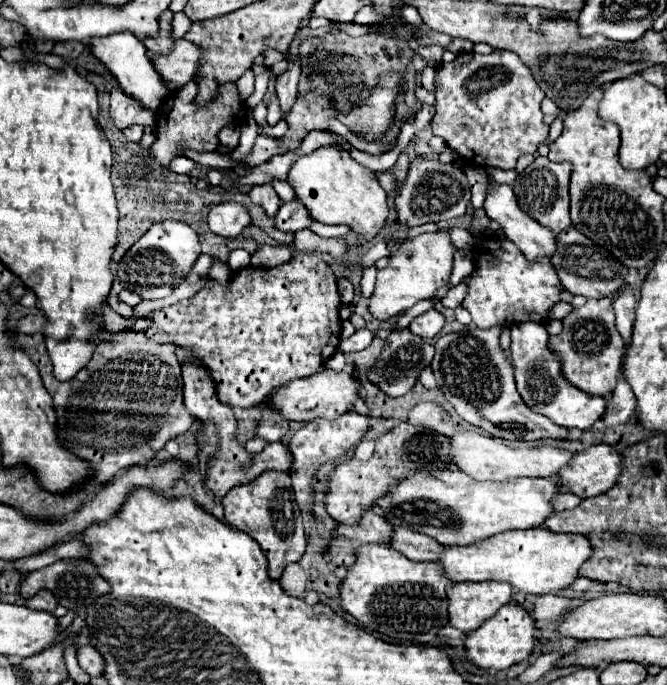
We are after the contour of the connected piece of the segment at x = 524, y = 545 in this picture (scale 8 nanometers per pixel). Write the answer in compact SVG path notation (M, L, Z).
M547 528L509 530L485 542L469 546L449 546L439 560L453 582L509 582L525 594L547 594L569 588L579 578L579 568L591 558L591 542L583 534L547 532Z

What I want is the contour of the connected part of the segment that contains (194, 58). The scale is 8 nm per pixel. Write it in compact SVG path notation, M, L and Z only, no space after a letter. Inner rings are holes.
M181 38L175 42L175 50L167 56L151 56L157 72L171 90L183 88L187 82L197 78L203 50L197 44Z

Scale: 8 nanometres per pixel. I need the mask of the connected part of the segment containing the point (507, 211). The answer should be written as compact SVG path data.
M491 182L489 192L487 192L487 200L485 200L485 212L489 218L499 222L505 236L525 254L527 260L531 260L531 262L551 260L551 256L555 254L555 234L549 228L543 228L539 222L535 222L527 214L523 214L523 210L519 210L511 186L507 186L507 184L497 186L495 182Z

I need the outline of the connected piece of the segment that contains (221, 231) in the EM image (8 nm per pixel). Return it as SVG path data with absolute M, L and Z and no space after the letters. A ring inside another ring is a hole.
M223 202L223 204L217 204L209 210L207 224L219 236L237 238L251 224L251 216L249 216L247 208L241 204Z

